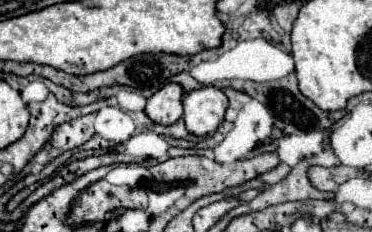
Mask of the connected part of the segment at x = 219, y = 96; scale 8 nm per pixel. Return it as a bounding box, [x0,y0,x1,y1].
[184,86,226,134]

